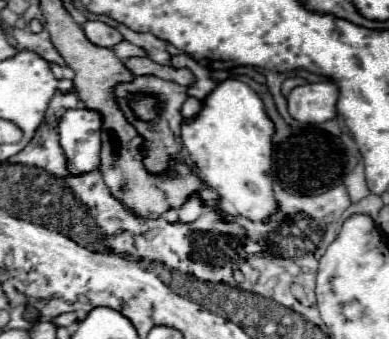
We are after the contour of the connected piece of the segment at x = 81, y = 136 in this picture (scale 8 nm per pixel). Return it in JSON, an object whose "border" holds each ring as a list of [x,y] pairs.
{"border":[[[86,108],[68,110],[58,124],[60,146],[66,152],[70,172],[88,172],[100,164],[100,126],[98,112]]]}

